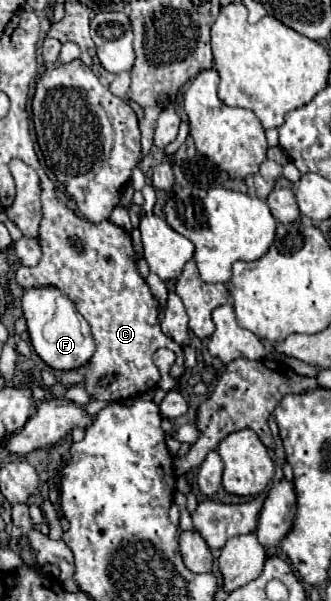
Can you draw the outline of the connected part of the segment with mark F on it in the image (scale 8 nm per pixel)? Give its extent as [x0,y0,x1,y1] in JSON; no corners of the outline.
[23,288,95,370]

